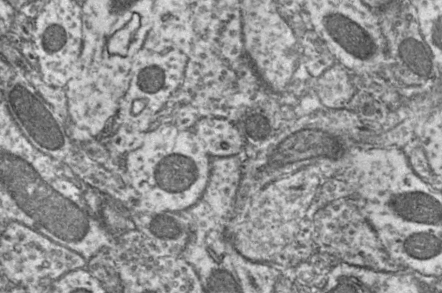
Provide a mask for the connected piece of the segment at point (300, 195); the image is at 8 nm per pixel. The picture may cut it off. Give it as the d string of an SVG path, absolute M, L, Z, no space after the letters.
M307 166L267 184L249 199L234 220L230 218L227 237L233 247L253 262L271 263L276 254L295 241L299 225L306 218L322 181L320 169Z

